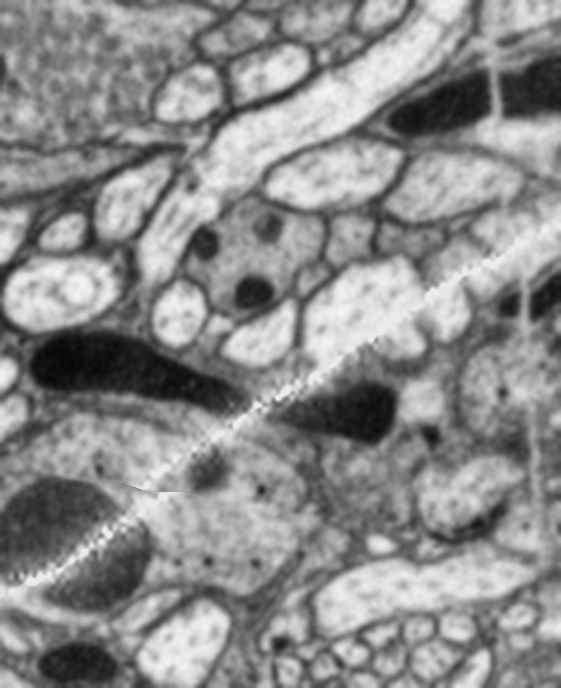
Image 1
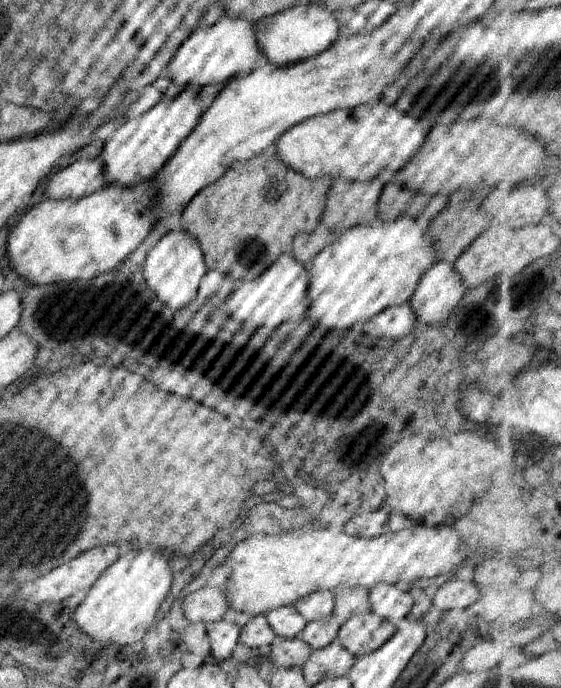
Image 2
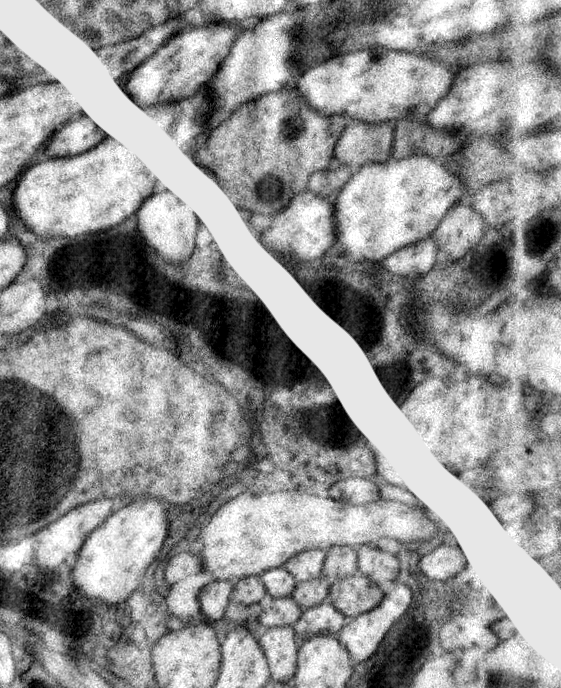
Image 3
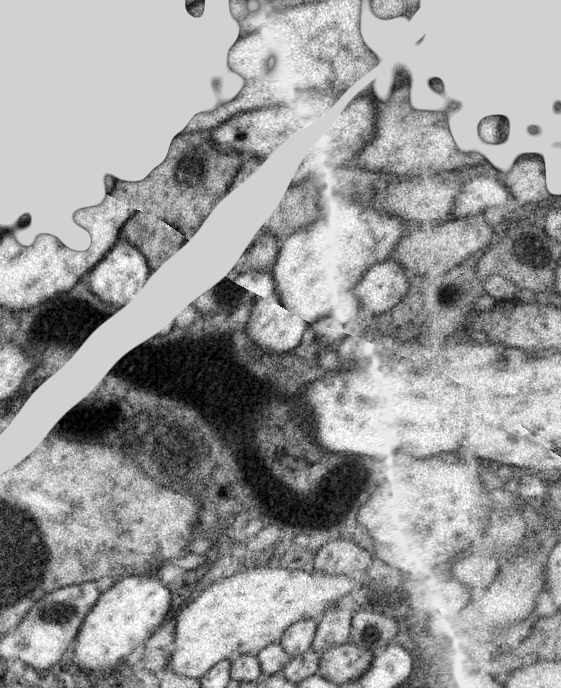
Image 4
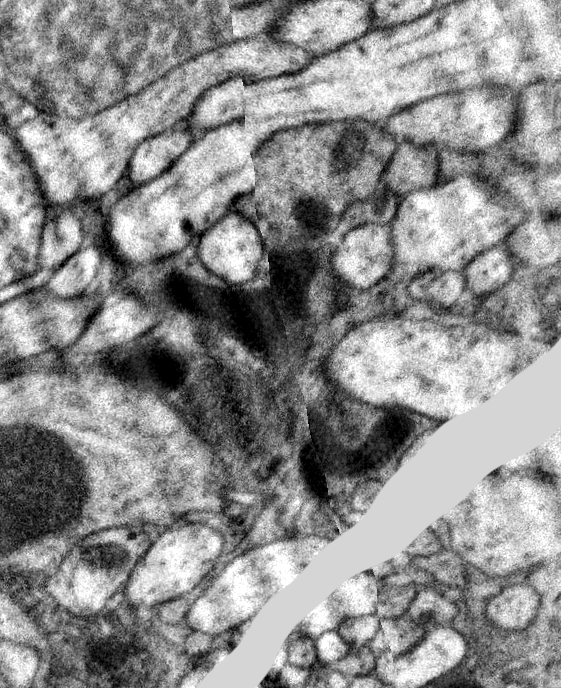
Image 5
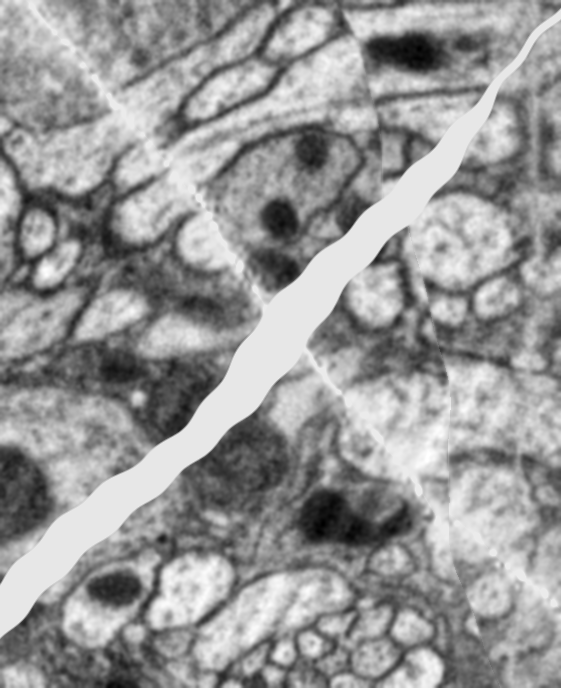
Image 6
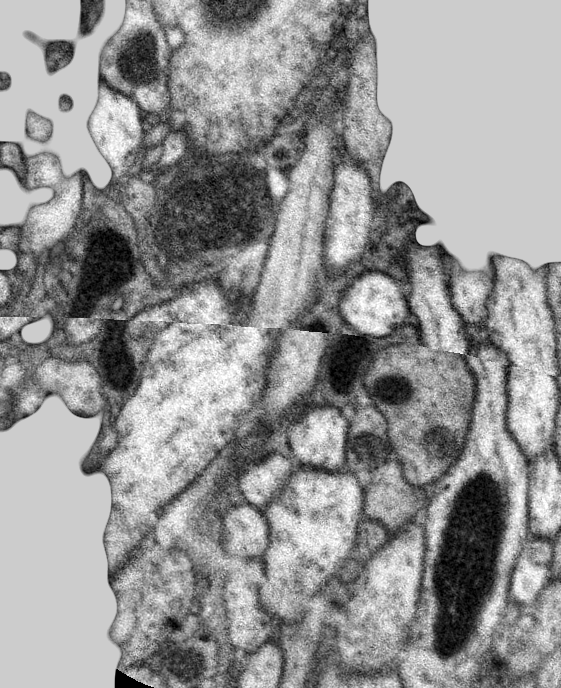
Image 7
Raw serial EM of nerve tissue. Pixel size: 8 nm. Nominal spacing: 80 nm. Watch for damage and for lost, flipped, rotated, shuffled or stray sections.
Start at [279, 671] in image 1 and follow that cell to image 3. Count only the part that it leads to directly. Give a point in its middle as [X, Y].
[213, 597]

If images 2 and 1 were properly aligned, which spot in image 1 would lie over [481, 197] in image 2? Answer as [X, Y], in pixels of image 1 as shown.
[480, 218]

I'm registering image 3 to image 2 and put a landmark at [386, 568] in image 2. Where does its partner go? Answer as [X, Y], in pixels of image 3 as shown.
[372, 534]

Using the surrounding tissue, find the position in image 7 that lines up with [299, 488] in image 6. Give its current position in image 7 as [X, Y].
[153, 264]

